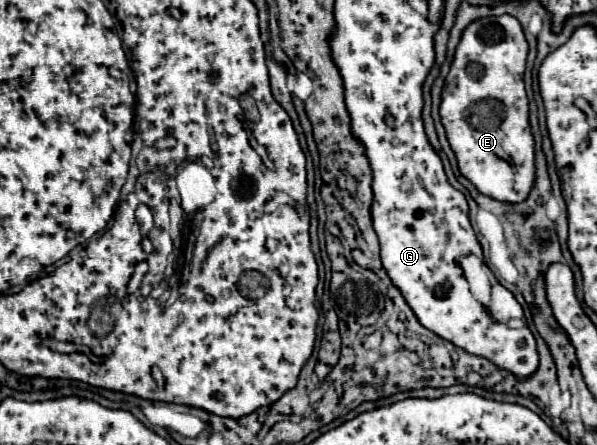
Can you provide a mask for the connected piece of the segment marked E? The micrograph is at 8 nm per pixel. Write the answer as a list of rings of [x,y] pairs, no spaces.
[[[488,16],[472,22],[456,48],[442,90],[440,116],[460,172],[486,196],[518,204],[534,186],[534,136],[528,122],[524,70],[528,42],[514,16]]]

